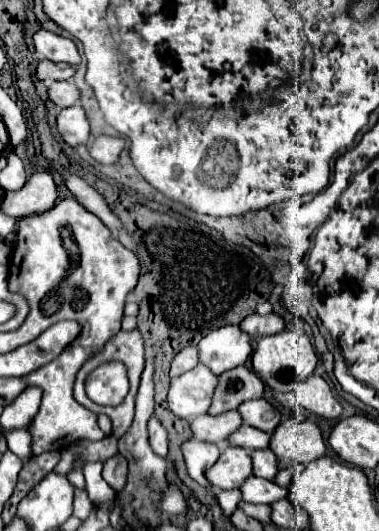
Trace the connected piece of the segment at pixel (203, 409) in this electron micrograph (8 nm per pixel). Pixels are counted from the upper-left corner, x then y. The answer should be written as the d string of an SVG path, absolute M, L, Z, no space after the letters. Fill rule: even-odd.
M203 363L187 371L185 375L173 377L167 393L167 407L181 419L191 421L193 417L207 413L213 387L217 385L217 375L209 371Z

